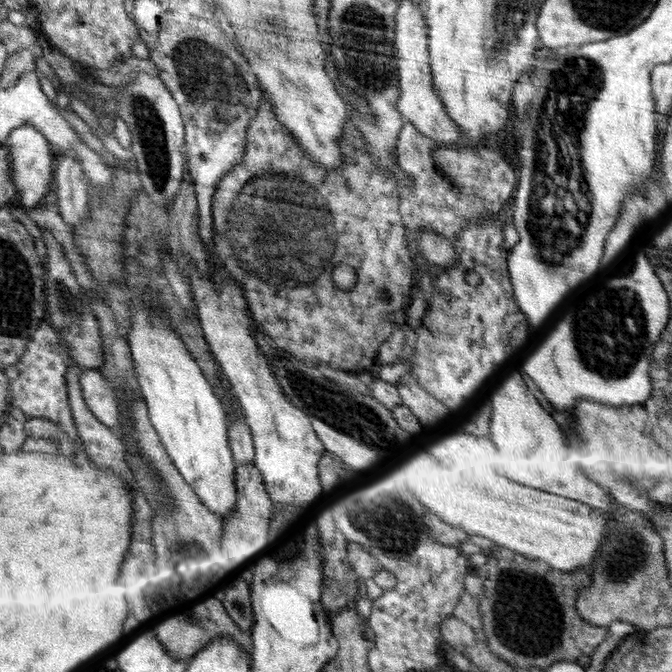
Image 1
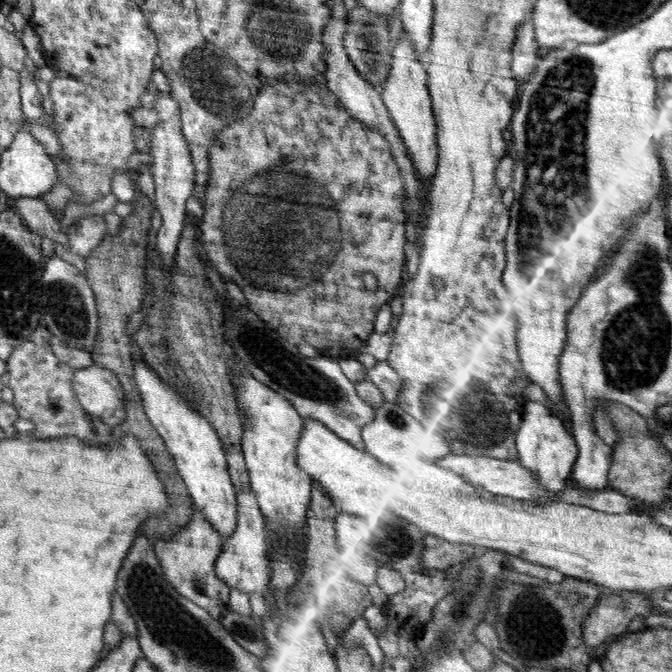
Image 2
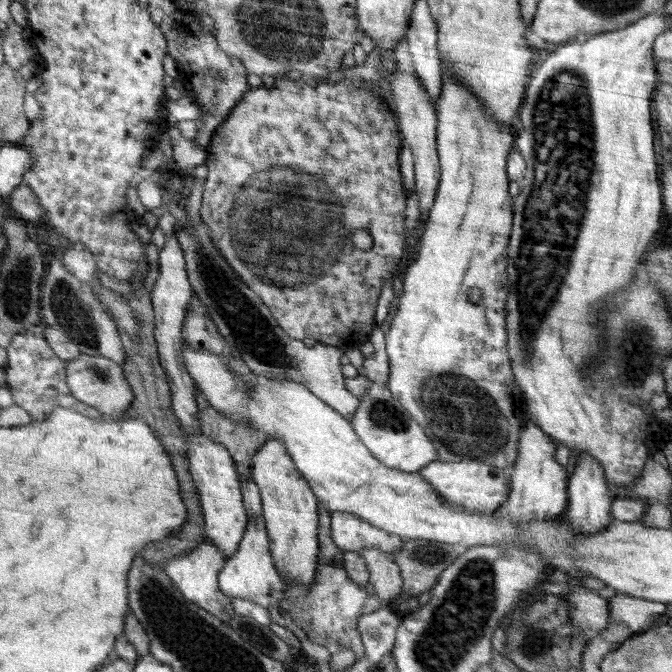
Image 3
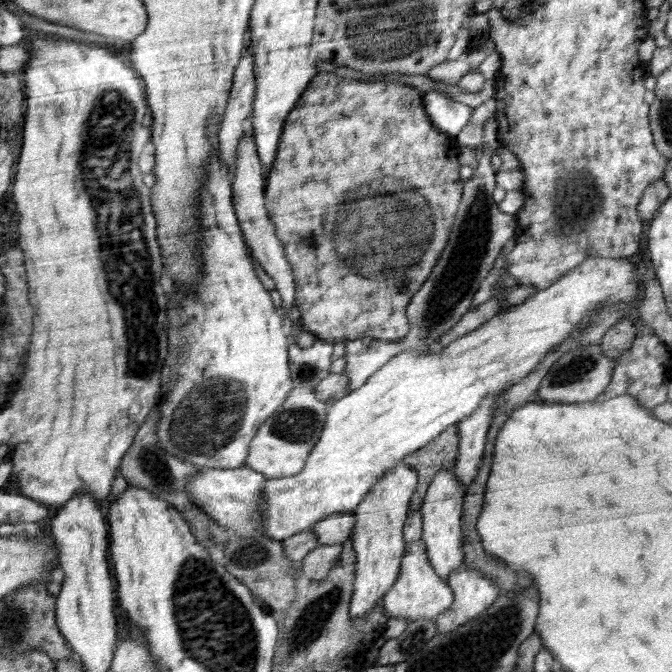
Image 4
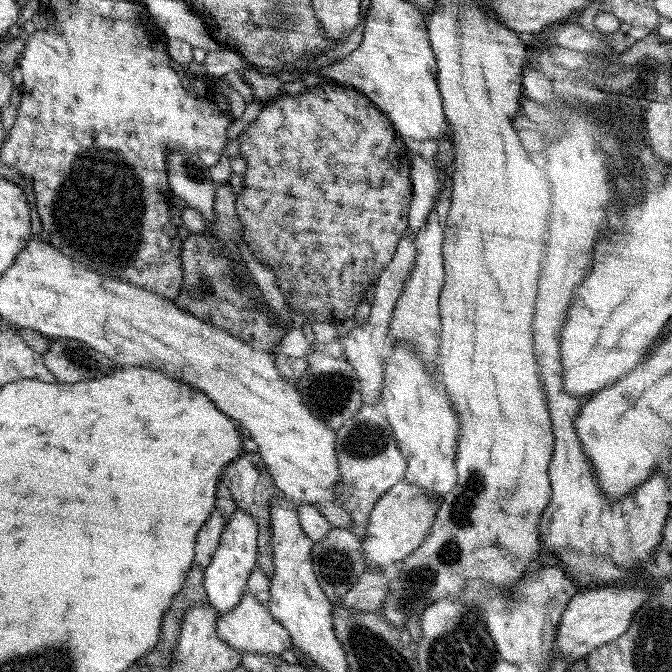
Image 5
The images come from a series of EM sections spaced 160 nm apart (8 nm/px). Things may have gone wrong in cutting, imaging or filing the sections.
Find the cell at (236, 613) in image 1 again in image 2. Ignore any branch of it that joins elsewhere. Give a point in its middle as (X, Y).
(247, 633)

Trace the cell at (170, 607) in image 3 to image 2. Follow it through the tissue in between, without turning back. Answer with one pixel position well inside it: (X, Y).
(187, 646)

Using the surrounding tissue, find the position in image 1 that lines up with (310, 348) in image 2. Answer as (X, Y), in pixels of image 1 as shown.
(321, 360)

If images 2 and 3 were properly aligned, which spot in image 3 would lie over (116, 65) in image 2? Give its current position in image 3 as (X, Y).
(120, 60)

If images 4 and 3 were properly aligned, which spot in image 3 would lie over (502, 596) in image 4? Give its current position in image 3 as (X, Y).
(169, 596)

